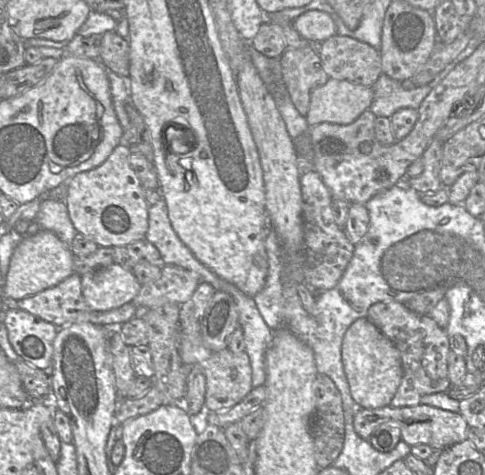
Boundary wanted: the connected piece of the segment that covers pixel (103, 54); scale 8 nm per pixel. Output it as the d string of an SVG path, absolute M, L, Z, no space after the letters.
M116 31L102 34L98 60L106 69L123 78L129 77L129 44Z

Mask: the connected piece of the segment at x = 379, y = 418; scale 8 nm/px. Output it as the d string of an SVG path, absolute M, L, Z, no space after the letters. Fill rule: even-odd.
M419 404L412 407L382 407L378 409L359 409L354 417L353 427L362 439L368 440L370 435L381 424L393 424L401 431L402 440L410 447L428 445L437 451L442 451L467 438L468 424L458 412L451 412L429 405Z

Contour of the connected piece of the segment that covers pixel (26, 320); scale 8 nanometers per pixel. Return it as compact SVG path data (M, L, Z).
M19 308L3 310L3 324L14 351L30 365L50 371L53 365L53 341L58 328Z

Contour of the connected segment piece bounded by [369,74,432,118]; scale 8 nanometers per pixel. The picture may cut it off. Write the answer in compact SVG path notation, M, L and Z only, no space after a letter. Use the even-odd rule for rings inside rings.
M382 74L371 87L373 101L369 110L376 117L390 118L400 109L417 110L432 90L432 85L403 88L400 81Z

